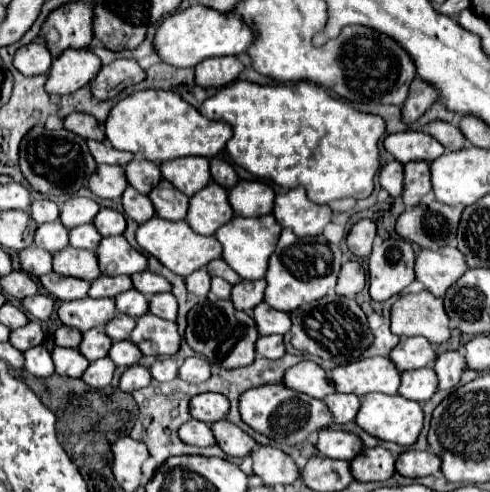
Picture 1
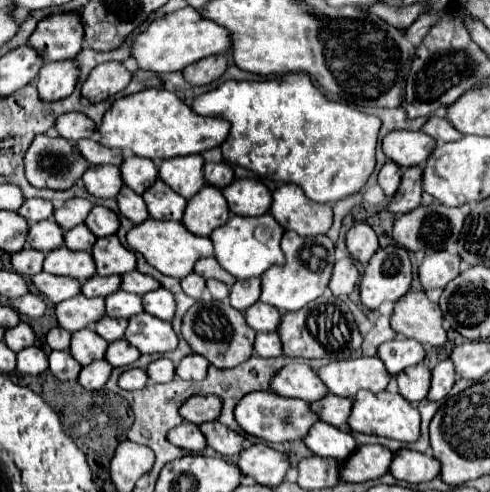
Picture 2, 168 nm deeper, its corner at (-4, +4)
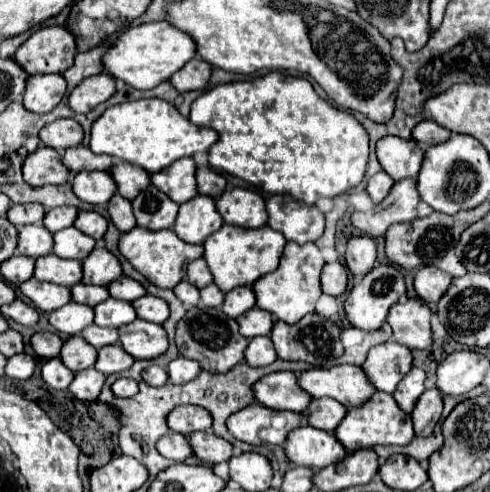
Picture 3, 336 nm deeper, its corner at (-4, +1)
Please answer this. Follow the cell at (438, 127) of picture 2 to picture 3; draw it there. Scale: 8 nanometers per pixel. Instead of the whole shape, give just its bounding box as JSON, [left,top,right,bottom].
[413,120,451,146]

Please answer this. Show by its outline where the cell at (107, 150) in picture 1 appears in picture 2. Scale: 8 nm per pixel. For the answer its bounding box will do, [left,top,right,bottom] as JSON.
[75,139,123,167]

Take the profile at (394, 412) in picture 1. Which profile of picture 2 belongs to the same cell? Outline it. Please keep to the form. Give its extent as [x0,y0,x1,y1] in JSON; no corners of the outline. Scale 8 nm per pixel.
[347,391,419,443]

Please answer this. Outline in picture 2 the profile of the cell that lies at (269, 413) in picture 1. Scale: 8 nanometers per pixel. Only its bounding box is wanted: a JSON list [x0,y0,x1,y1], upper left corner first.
[235,391,319,443]

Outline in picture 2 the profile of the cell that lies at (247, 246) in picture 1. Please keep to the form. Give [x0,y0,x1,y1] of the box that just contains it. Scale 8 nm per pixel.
[209,213,283,279]

